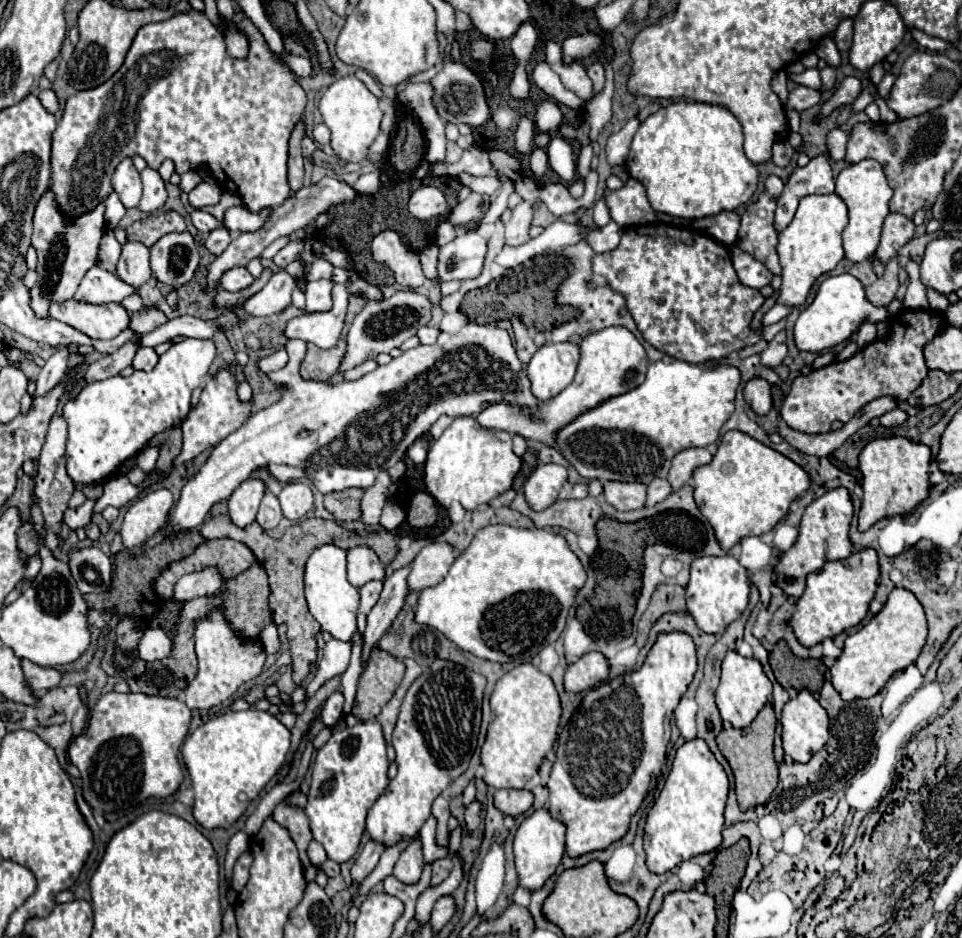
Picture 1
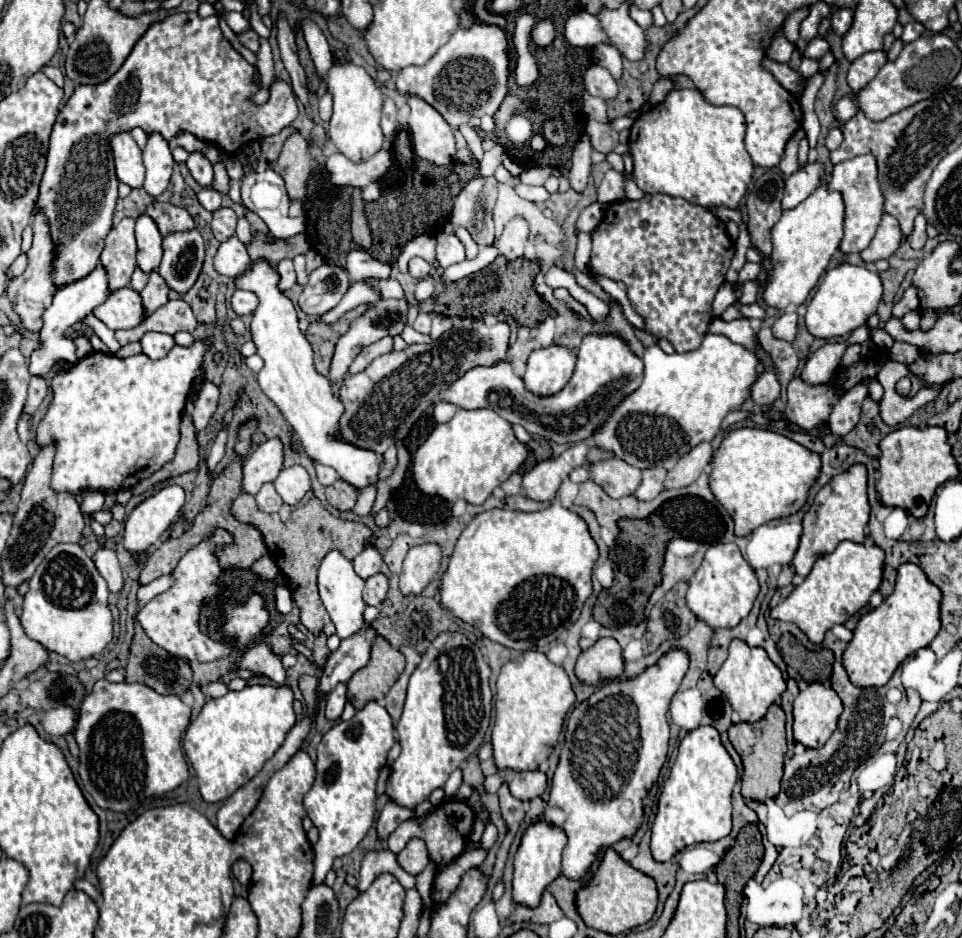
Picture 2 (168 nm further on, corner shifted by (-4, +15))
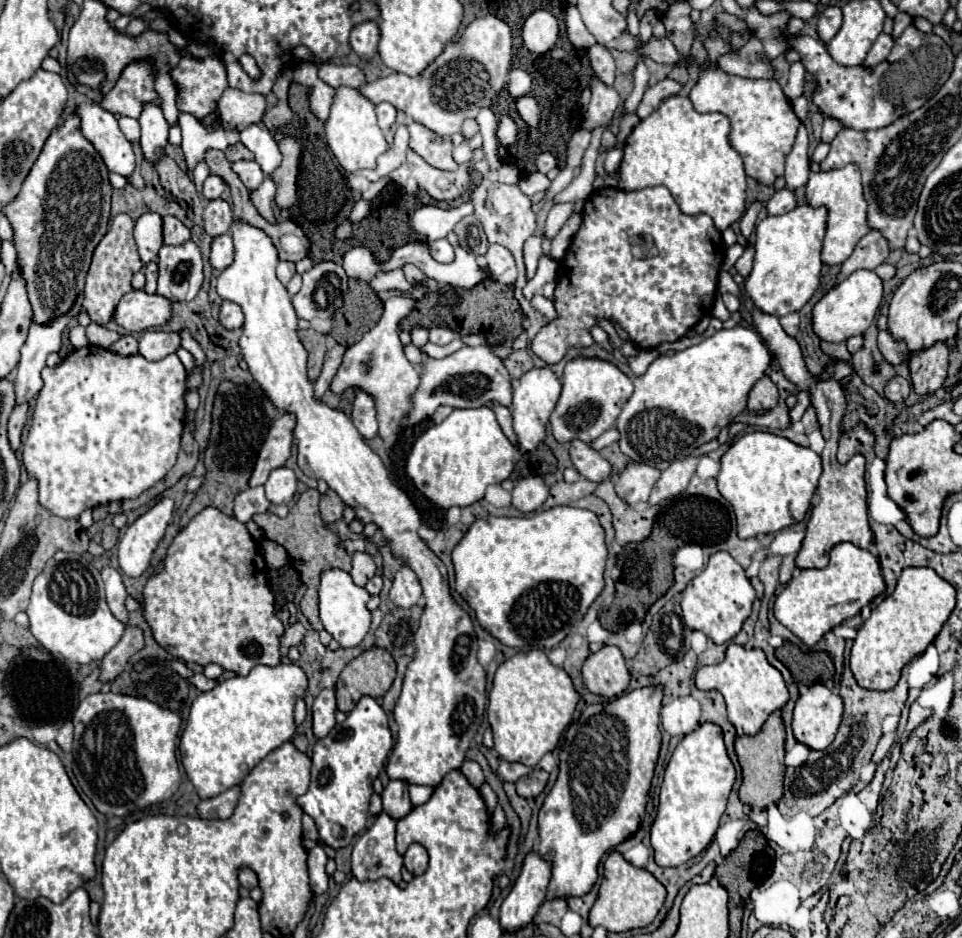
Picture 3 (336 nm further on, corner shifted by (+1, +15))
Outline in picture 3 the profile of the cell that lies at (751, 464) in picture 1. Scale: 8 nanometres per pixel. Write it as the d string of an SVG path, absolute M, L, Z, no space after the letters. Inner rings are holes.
M755 431L737 439L723 453L717 489L733 505L737 535L747 539L759 533L775 533L801 521L811 505L819 475L821 457L813 449L795 445L789 439L767 431Z

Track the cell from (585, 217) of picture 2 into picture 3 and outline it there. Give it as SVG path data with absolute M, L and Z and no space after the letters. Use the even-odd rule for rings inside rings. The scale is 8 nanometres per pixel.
M571 215L569 217L569 221L563 225L563 229L557 233L557 237L553 239L553 247L551 247L551 259L553 261L559 261L559 259L563 259L565 257L565 253L567 253L567 249L569 249L569 245L571 245L571 239L575 237L575 233L579 231L579 227L581 227L581 215Z

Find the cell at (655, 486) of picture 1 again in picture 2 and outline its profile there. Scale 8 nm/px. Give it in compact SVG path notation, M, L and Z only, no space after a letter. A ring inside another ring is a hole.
M660 467L644 469L644 471L642 471L642 483L640 483L640 487L636 489L634 497L636 497L638 501L652 501L652 499L658 497L660 491L664 489L664 487L662 487L664 477L666 477L666 469L660 469Z

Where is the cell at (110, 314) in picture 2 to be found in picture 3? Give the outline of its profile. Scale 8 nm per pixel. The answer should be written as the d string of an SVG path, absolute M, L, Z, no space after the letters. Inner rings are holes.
M129 291L115 307L113 321L127 333L139 333L149 327L163 325L171 315L169 301L161 295L149 295L145 291Z

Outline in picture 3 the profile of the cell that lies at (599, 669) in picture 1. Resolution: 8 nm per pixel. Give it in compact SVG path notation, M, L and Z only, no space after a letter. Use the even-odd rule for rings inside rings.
M615 645L601 647L597 653L591 653L583 663L583 683L591 693L597 693L603 697L617 697L627 689L629 679L631 679L631 675L625 665L625 659L623 659L619 647L615 647Z

